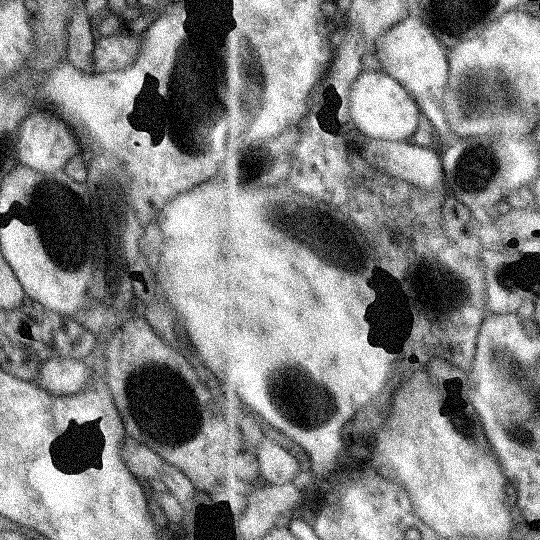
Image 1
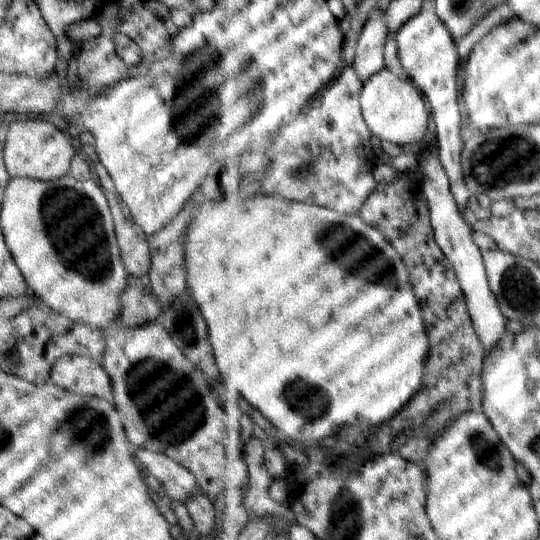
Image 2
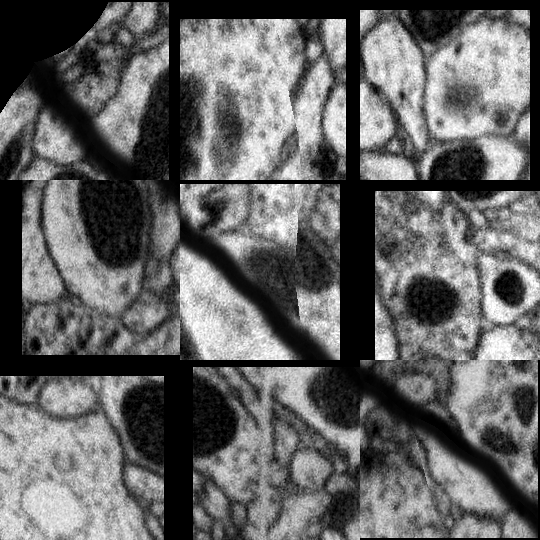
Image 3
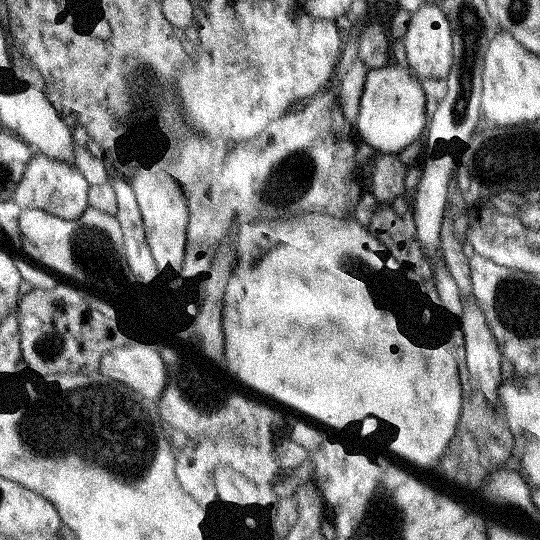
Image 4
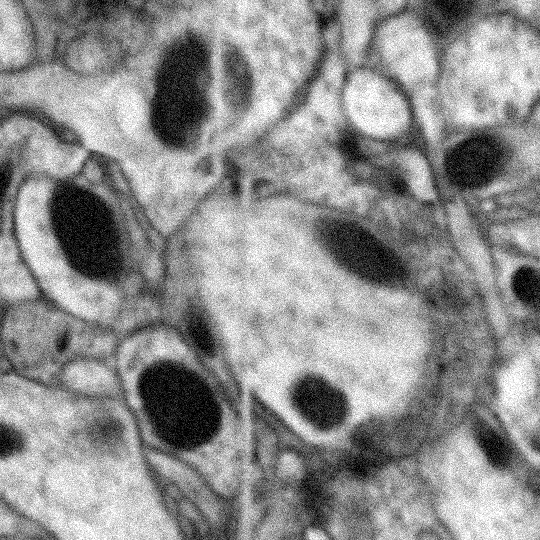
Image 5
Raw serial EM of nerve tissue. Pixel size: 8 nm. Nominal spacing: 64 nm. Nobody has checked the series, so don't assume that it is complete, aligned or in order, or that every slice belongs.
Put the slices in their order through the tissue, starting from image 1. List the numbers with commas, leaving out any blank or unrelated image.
1, 3, 5, 2, 4

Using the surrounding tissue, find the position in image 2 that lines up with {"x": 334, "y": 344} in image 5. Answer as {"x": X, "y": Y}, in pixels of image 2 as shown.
{"x": 319, "y": 341}

